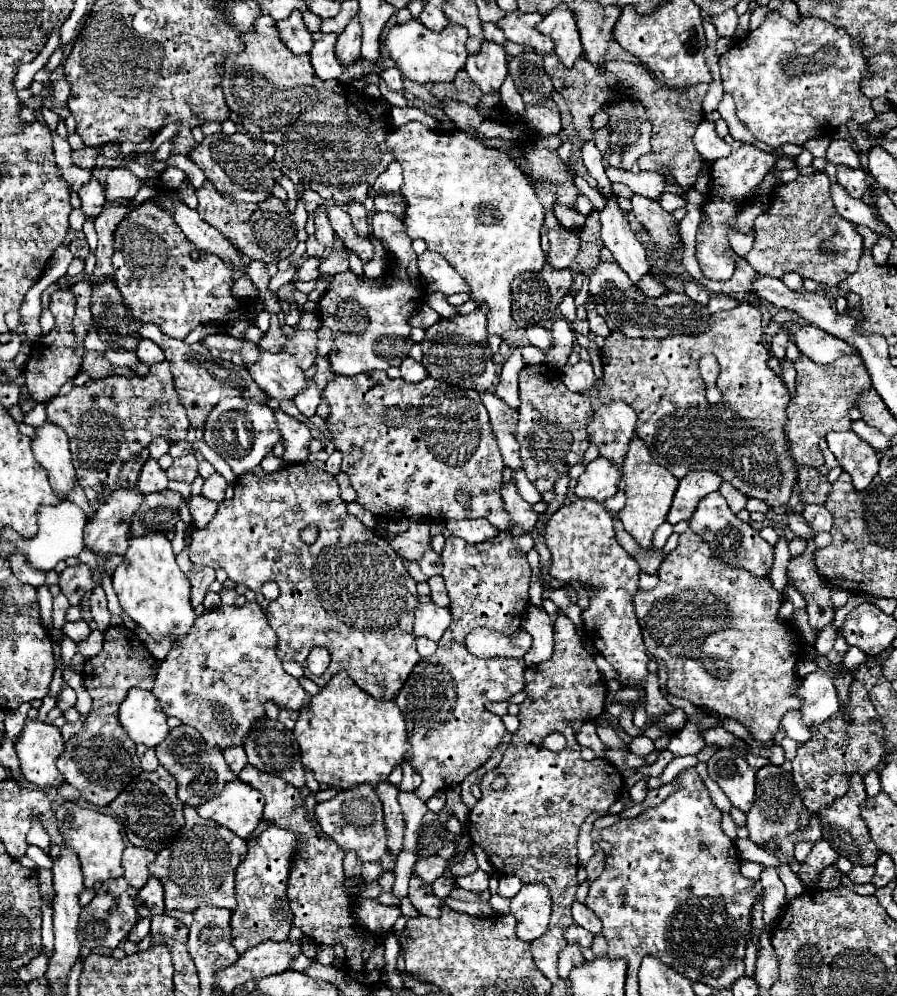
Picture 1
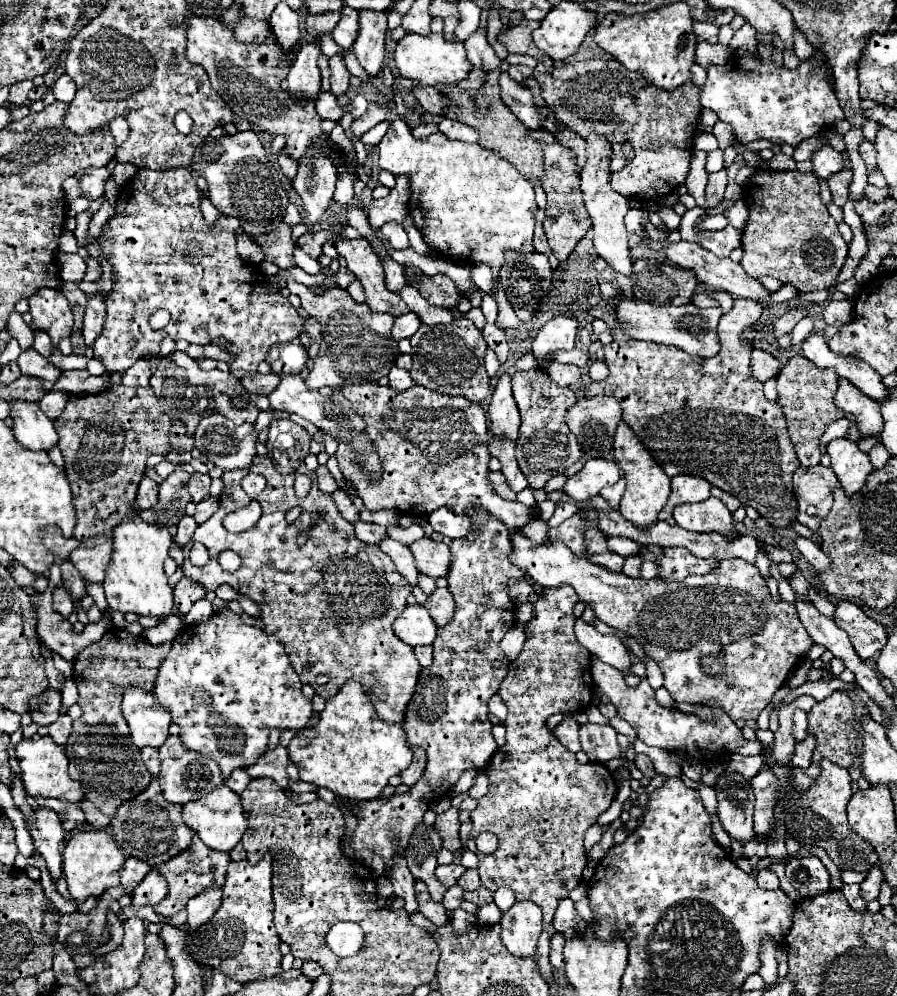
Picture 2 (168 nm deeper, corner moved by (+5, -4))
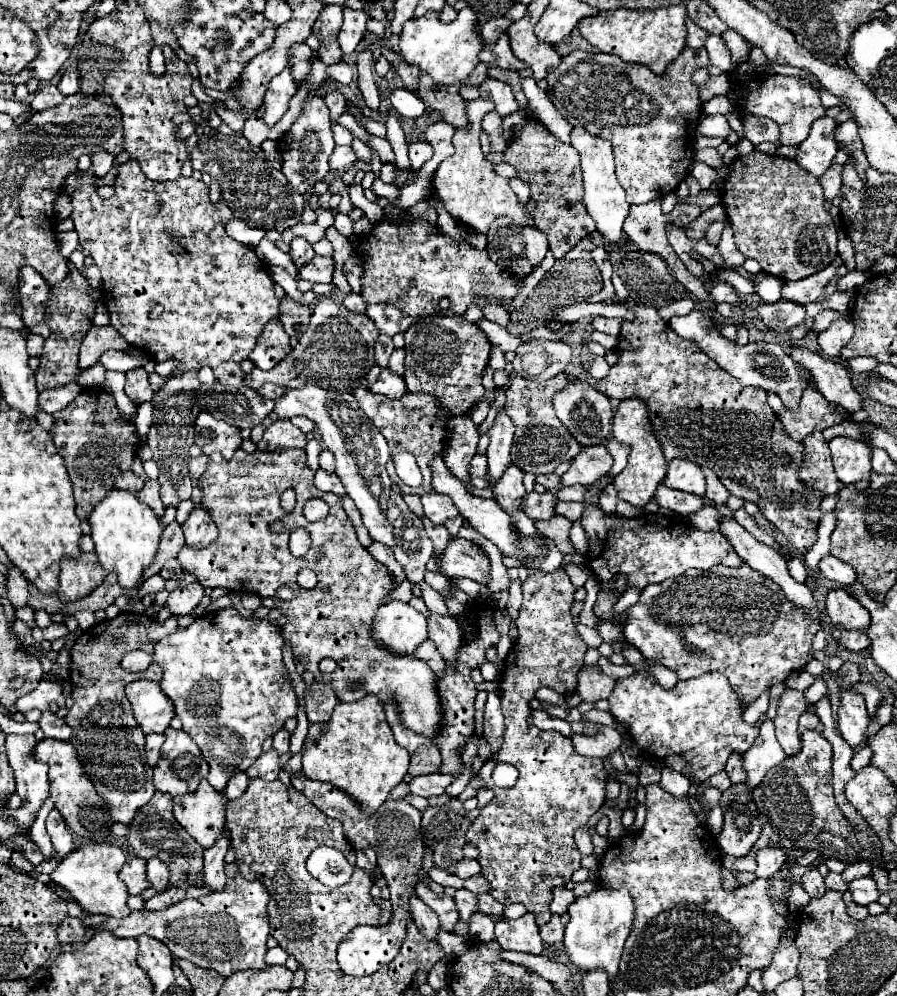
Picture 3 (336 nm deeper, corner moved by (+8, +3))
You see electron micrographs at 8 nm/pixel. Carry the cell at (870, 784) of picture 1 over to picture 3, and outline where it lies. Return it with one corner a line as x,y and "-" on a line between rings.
869,746
859,748
859,750
855,752
853,760
851,760
851,768
853,768
855,772
859,772
863,766
867,766
867,764
871,762
871,756
873,756
873,752
871,752
871,748
869,748

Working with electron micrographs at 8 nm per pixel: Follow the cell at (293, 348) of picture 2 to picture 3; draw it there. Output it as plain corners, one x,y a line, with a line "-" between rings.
271,320
269,326
265,326
265,332
261,332
261,340
257,340
253,352
249,354
249,360
261,370
271,370
291,352
289,336
285,334
285,330
273,326
279,326
279,320

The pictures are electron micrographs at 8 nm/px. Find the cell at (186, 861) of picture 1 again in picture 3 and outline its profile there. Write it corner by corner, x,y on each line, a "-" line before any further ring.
169,888
161,894
155,894
153,898
149,898
145,902
147,910
165,910
177,902
181,902
185,898
185,888

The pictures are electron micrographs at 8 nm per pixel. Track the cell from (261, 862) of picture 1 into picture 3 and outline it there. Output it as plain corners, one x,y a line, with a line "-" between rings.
231,862
225,866
227,888
201,896
197,900
185,898
175,906
159,912
139,910
131,912
125,918
107,918
101,926
93,928
113,932
121,938
137,938
141,934
153,936
169,946
173,956
185,958
201,968
209,968
219,972
223,978
231,976
239,970
259,970
267,968
265,952
269,938
269,920
267,920
267,888
259,880
245,880
237,864

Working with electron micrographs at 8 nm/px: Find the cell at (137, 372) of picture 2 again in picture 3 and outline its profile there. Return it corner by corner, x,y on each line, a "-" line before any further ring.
137,368
137,370
131,370
125,374
127,376
127,382
125,382
125,394
131,398
133,404
143,404
143,402
149,402
153,398
153,390
151,390
151,384
149,384
149,376
143,368

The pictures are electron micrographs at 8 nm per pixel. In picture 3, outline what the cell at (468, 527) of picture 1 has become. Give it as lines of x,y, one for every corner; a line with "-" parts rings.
431,492
429,496
421,496
421,502
423,502
423,510
425,510
427,518
433,524
443,524
445,520
457,516
457,508
453,506
453,500
445,494

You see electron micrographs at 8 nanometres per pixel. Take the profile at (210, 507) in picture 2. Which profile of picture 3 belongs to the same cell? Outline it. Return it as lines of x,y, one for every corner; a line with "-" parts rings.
197,506
189,514
187,522
183,524
183,532
185,532
185,542
193,548
205,548
213,544
213,540
217,538
217,526
209,518
209,512
203,510
201,506

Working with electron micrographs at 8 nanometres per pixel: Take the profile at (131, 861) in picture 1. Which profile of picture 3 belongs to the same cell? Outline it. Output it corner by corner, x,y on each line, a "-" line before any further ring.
129,858
123,864
119,878
129,888
131,894
141,894
143,890
149,888
149,880
145,876
145,860
141,860
141,858

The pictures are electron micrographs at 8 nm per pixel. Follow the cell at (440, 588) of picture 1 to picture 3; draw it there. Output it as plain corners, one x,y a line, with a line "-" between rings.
429,616
429,640
441,652
445,664
455,664
457,648
461,646
461,630
455,618
451,616

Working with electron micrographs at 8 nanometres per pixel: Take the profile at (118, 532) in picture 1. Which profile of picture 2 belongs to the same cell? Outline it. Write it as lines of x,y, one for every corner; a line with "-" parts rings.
112,533
84,539
80,547
76,547
70,553
70,561
82,573
82,579
86,583
96,583
104,581
104,571
108,569
110,555
112,555

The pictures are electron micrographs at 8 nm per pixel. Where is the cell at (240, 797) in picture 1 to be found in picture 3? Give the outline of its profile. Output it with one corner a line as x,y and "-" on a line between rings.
201,780
197,792
173,798
173,816
193,840
209,848
225,828
225,804
227,796
221,796
207,780

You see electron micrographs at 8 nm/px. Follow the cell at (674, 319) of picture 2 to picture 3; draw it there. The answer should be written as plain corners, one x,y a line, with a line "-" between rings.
693,310
689,316
671,318
669,326
675,330
677,336
695,342
709,358
721,364
721,368
735,376
743,386
763,388
765,392
777,394
783,400
785,408
797,408
797,400
801,400
801,392
805,392
805,376
799,372
797,364
779,344
749,342
747,346
739,346
735,342
729,342
725,336
719,334
717,328
713,328
713,320
707,318
701,310

